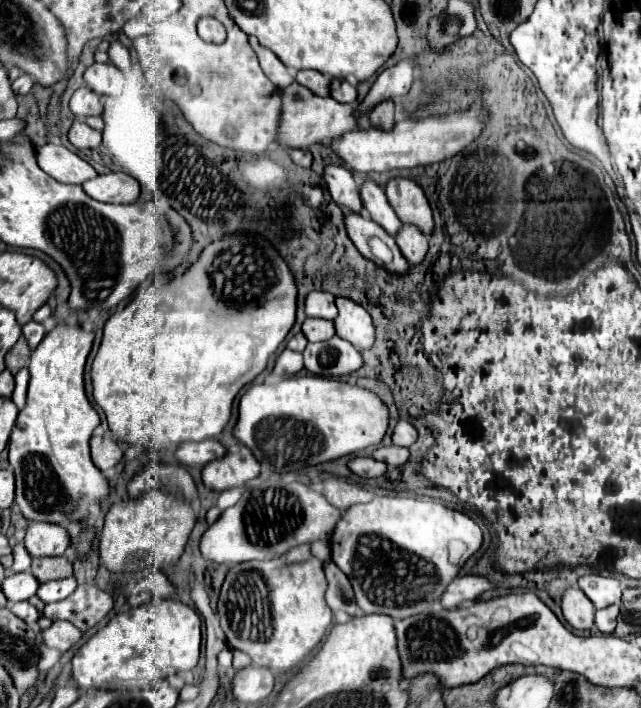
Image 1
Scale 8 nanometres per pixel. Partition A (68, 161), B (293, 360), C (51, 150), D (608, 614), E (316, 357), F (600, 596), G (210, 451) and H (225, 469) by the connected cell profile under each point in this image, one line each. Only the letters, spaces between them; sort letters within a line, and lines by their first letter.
A C
B
D
E
F
G
H

